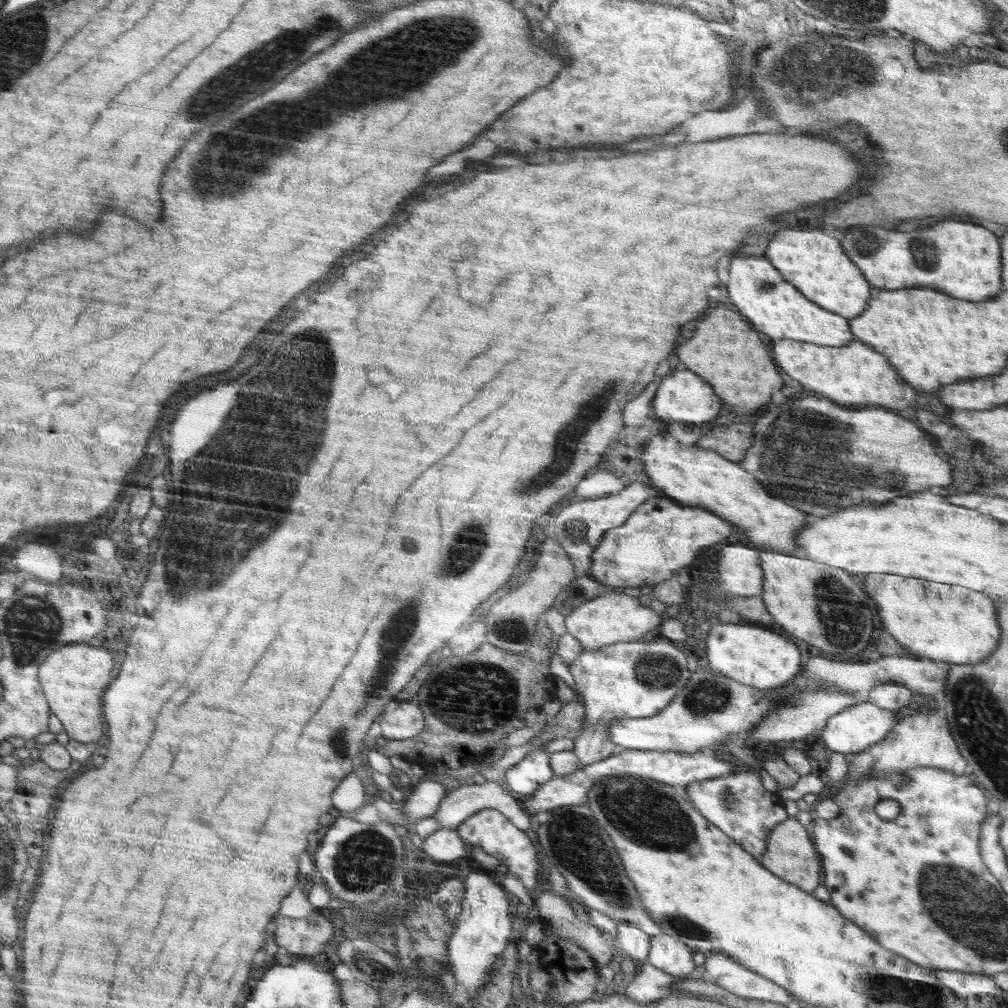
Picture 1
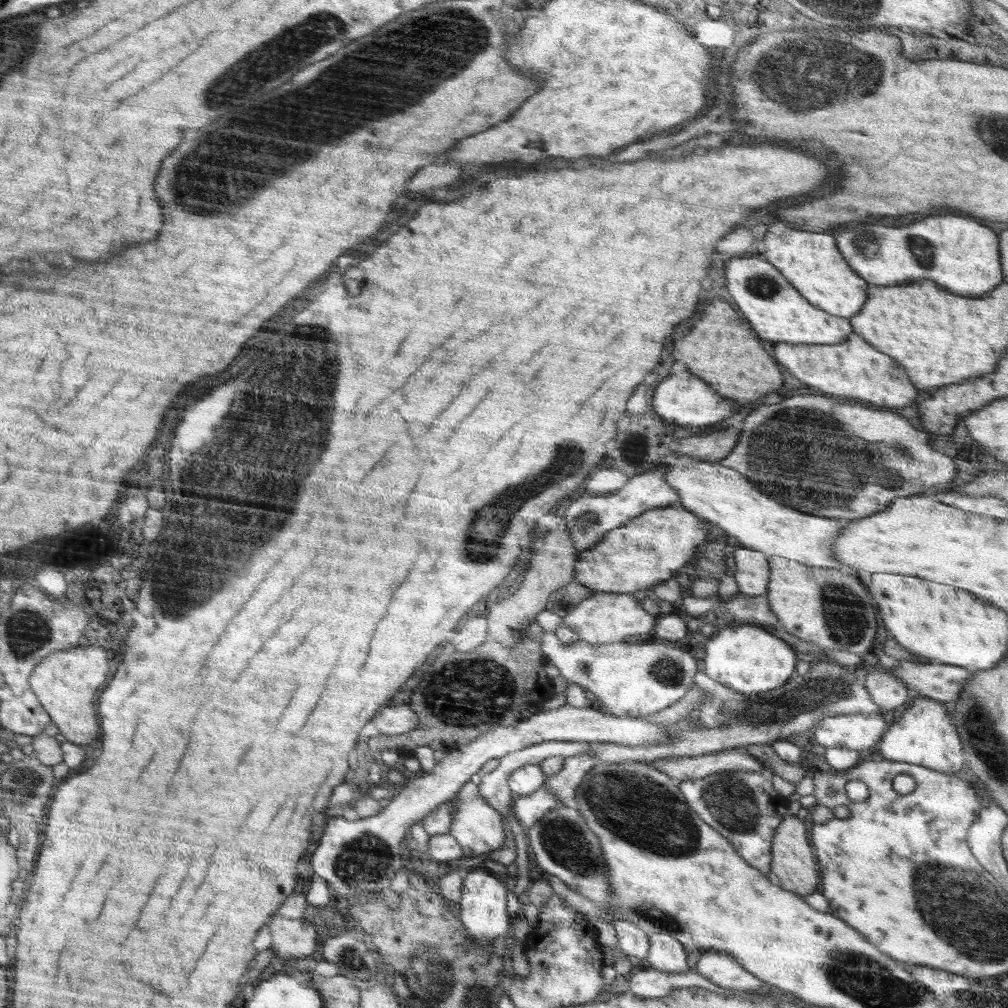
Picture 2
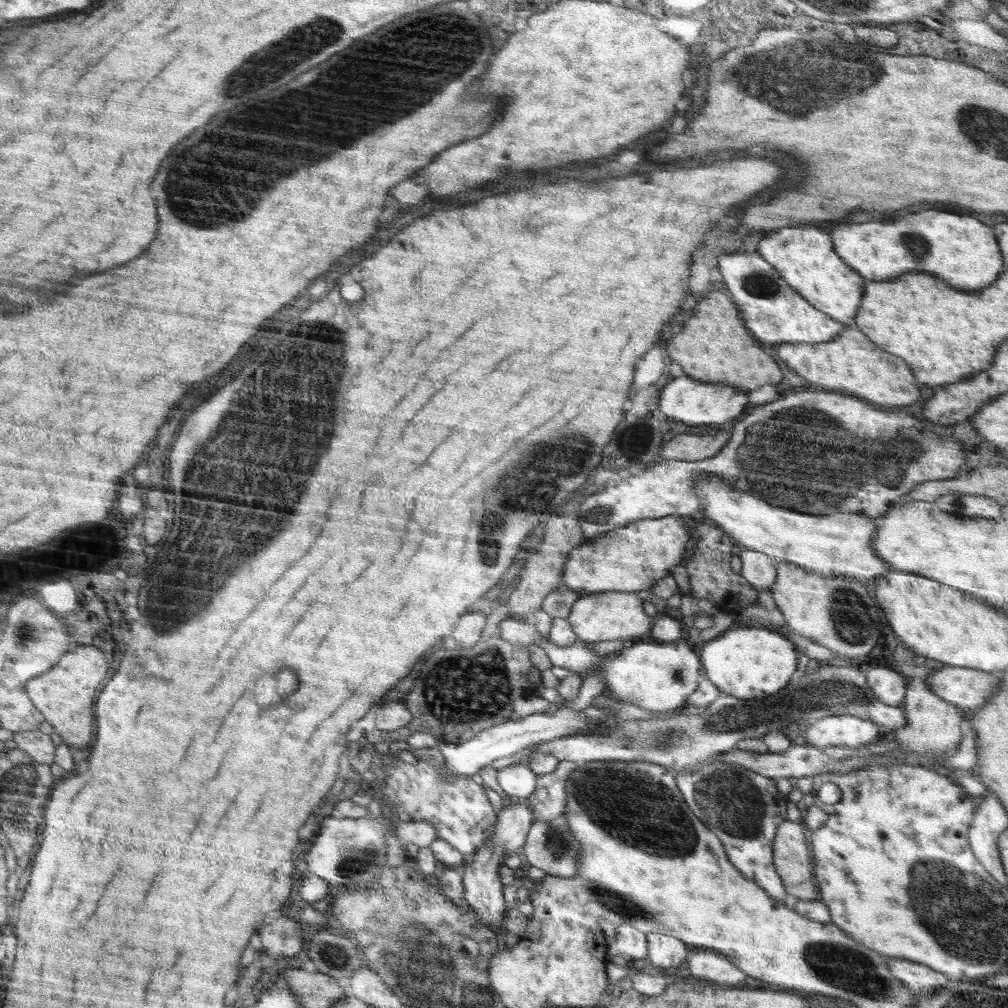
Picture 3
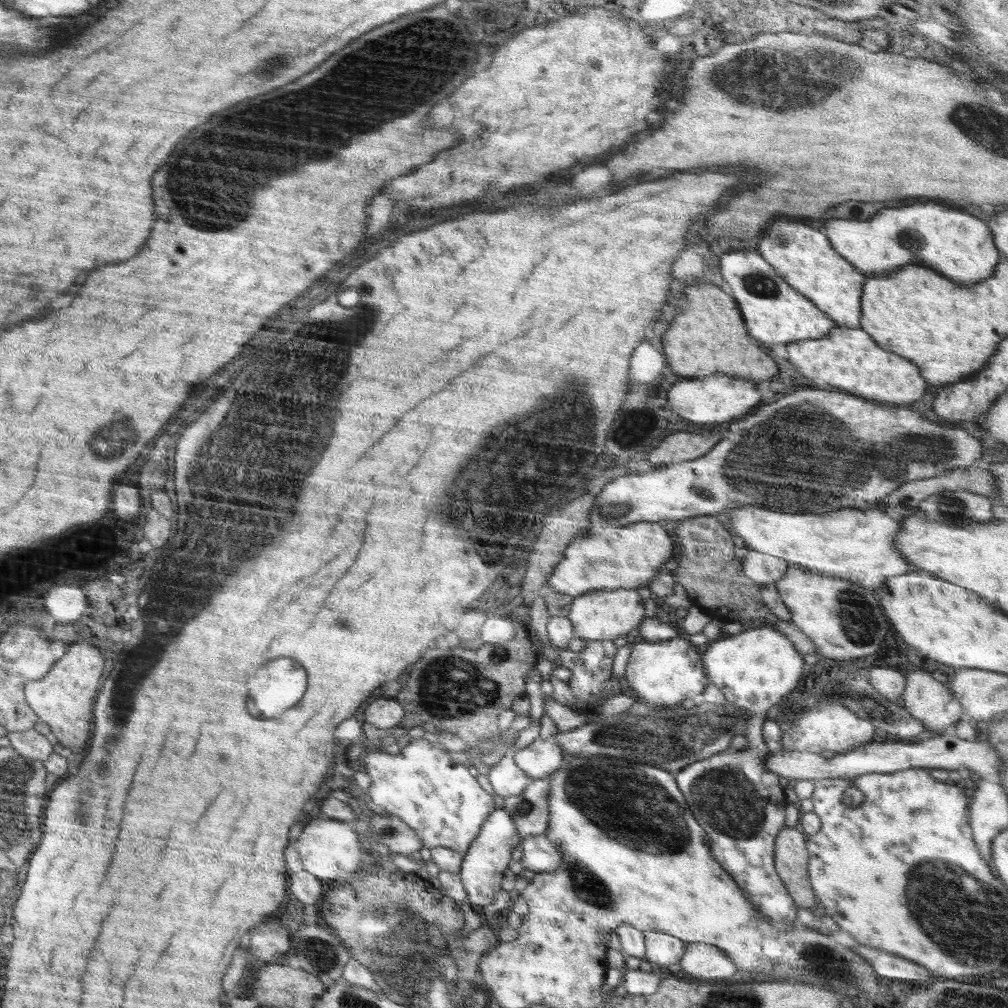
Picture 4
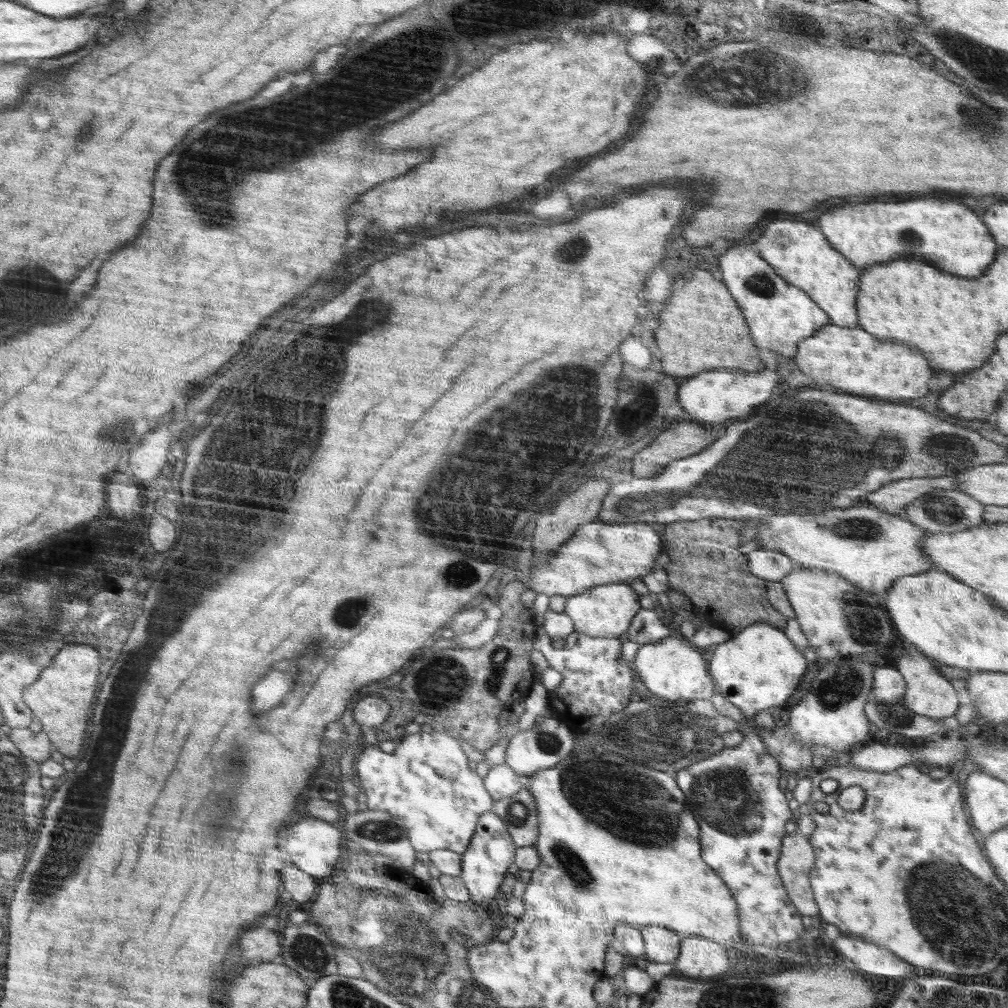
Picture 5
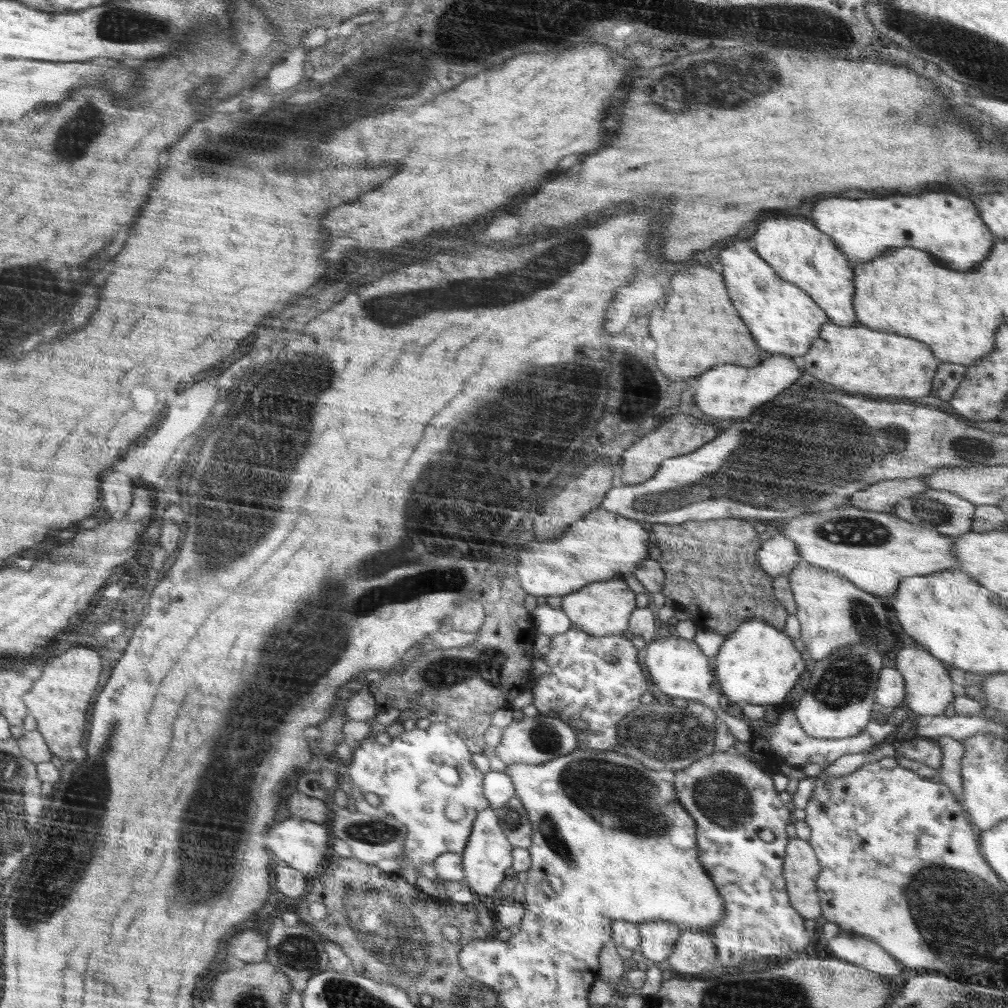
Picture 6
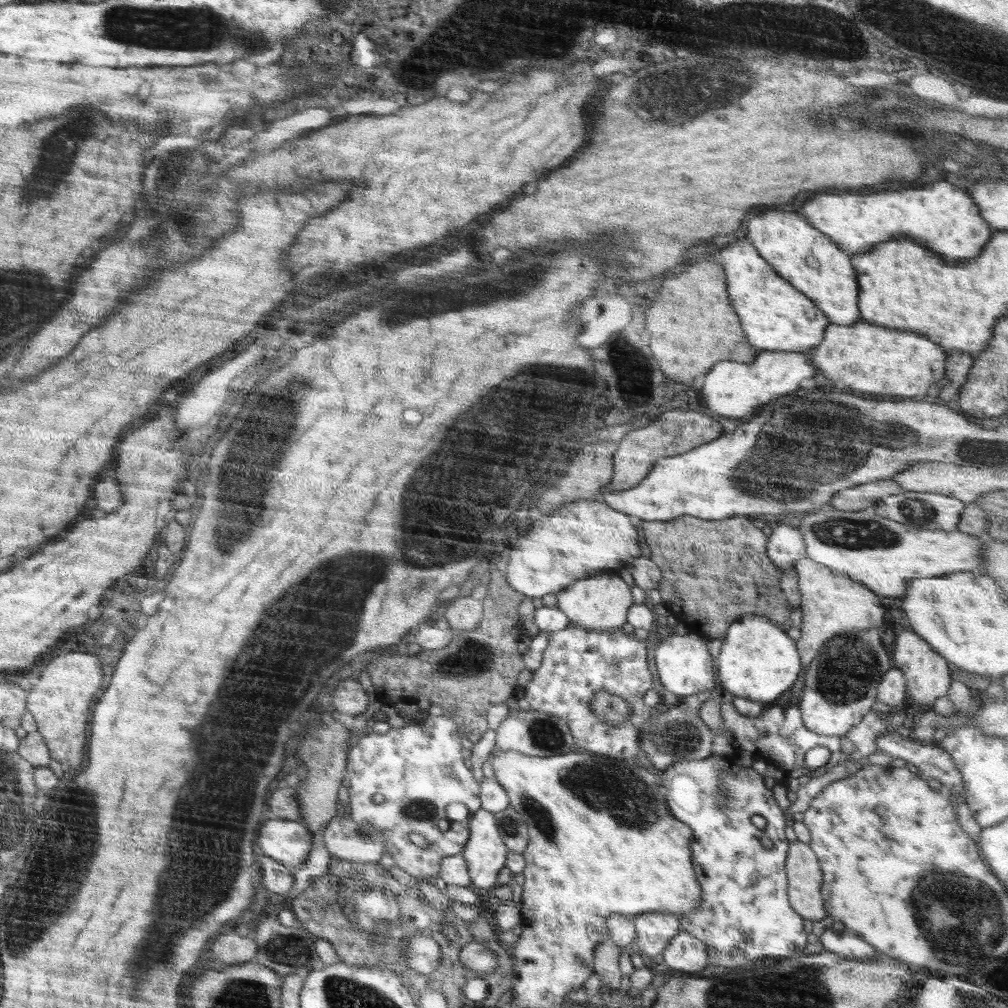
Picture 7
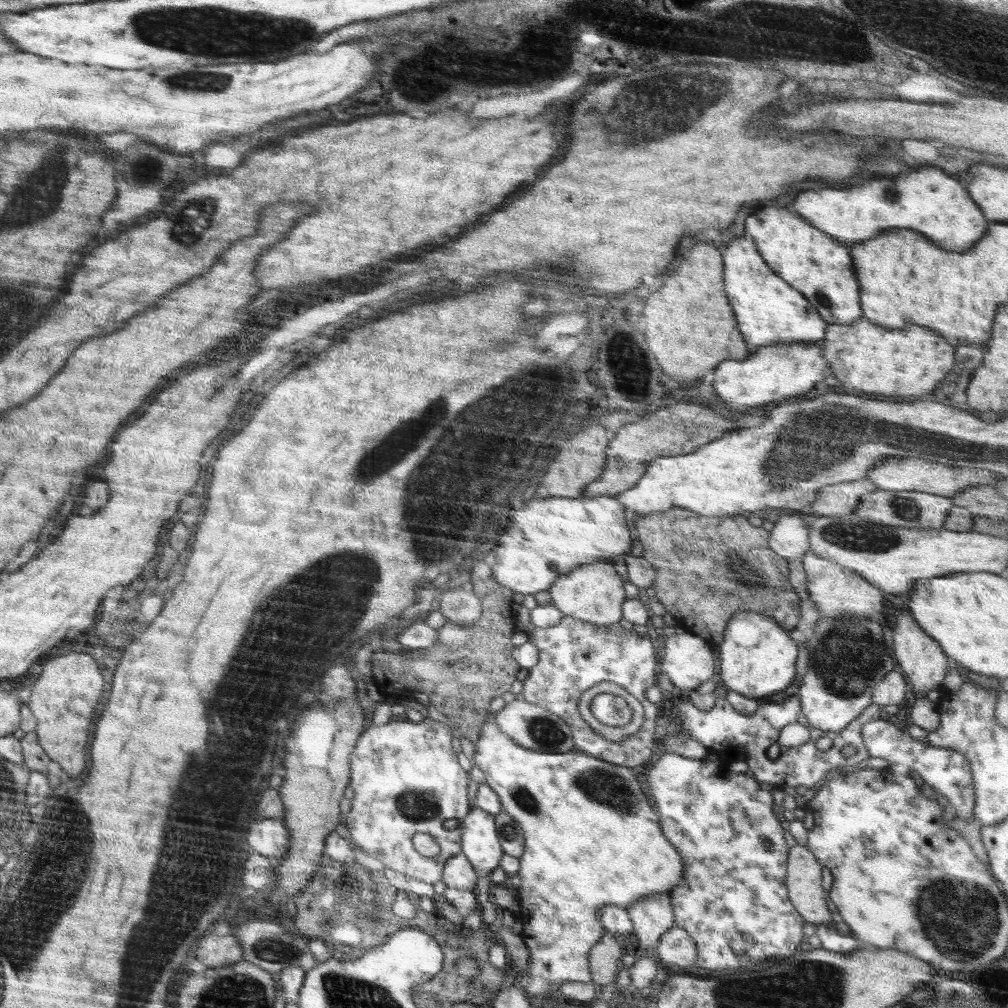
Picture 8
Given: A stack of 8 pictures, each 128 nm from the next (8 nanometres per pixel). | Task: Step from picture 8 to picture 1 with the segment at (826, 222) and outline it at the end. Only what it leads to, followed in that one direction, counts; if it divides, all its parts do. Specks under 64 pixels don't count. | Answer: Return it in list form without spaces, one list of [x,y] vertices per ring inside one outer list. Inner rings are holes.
[[[942,222],[928,230],[896,232],[896,227],[860,228],[852,226],[842,238],[846,256],[862,271],[873,290],[896,290],[928,286],[952,298],[980,302],[1003,290],[1000,282],[1000,242],[998,238],[974,224]]]

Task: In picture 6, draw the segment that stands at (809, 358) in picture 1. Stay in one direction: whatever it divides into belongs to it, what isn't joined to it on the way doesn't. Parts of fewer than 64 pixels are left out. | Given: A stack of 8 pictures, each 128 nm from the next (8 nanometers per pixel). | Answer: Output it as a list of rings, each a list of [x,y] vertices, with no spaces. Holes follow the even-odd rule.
[[[828,322],[821,326],[818,340],[814,339],[804,358],[804,373],[816,376],[850,394],[864,396],[894,396],[894,398],[922,398],[930,394],[932,378],[938,360],[932,352],[912,338],[870,330],[864,325],[838,326]]]

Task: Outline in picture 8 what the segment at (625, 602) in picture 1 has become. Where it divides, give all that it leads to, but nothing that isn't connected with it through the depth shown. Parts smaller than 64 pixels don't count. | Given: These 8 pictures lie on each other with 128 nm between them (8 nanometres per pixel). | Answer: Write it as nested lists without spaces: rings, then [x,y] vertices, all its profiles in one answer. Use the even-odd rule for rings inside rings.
[[[613,564],[582,565],[564,576],[554,578],[557,582],[547,592],[553,605],[565,615],[594,625],[610,625],[622,620],[622,604],[627,598],[624,582]]]

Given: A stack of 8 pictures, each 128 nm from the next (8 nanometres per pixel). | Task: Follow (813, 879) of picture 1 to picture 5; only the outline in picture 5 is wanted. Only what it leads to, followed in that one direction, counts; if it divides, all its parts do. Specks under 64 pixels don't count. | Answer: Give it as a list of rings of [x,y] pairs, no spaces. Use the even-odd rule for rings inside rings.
[[[795,832],[782,839],[782,852],[778,859],[778,874],[792,904],[801,915],[816,916],[816,904],[810,884],[810,871],[816,861],[812,845],[807,837]]]

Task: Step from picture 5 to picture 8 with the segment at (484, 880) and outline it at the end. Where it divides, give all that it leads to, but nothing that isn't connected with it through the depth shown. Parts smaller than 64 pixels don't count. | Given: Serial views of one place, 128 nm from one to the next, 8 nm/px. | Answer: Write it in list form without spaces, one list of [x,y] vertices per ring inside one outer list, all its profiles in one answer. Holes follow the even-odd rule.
[[[474,807],[459,825],[462,826],[461,853],[466,855],[478,877],[490,876],[504,856],[495,827],[495,815]]]

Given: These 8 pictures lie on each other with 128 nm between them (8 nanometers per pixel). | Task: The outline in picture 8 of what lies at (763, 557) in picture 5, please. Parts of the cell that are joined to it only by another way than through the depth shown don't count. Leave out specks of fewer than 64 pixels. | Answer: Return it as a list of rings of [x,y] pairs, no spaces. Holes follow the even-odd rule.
[[[784,516],[769,532],[769,548],[781,558],[802,558],[809,552],[808,526],[803,518]]]

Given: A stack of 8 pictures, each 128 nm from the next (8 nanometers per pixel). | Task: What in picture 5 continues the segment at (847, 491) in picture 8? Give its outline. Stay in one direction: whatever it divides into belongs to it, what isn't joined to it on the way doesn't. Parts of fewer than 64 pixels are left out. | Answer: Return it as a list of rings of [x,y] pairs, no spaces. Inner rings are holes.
[[[956,475],[939,476],[939,477],[909,477],[906,479],[890,482],[876,492],[870,492],[866,495],[865,504],[874,505],[880,510],[886,511],[892,515],[904,515],[904,508],[920,498],[923,494],[940,489],[958,488],[958,477]]]

